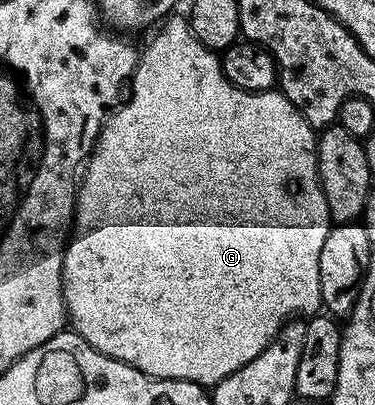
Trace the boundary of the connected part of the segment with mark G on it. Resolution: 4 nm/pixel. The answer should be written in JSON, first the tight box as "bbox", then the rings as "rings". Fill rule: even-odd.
{"bbox":[63,17,333,389],"rings":[[[176,17],[168,18],[166,22],[158,28],[160,31],[148,41],[147,48],[142,48],[139,63],[135,66],[133,86],[130,88],[130,91],[132,90],[131,100],[129,100],[127,104],[124,102],[122,106],[112,110],[110,114],[106,116],[103,127],[99,130],[99,140],[95,143],[94,149],[91,150],[90,156],[82,168],[81,178],[78,180],[77,194],[75,196],[73,234],[68,238],[67,247],[63,250],[63,295],[70,326],[85,341],[89,341],[89,345],[93,345],[93,349],[97,349],[117,361],[133,365],[141,373],[151,375],[155,379],[193,381],[197,385],[211,389],[225,377],[237,373],[237,369],[241,369],[241,365],[249,365],[249,361],[253,361],[253,357],[257,357],[257,353],[261,353],[266,349],[266,347],[279,336],[280,331],[288,326],[287,319],[293,318],[294,315],[310,317],[323,307],[319,262],[321,261],[321,249],[325,245],[327,235],[331,232],[333,220],[329,213],[329,205],[325,201],[325,193],[319,184],[319,162],[315,156],[317,150],[316,128],[310,127],[302,113],[278,90],[272,89],[270,91],[252,91],[248,93],[243,91],[240,87],[233,86],[225,77],[220,56],[216,54],[216,52],[209,50],[205,45],[201,45],[201,41],[197,41],[197,37],[191,31],[190,22],[188,22],[186,18],[175,18]]]}

